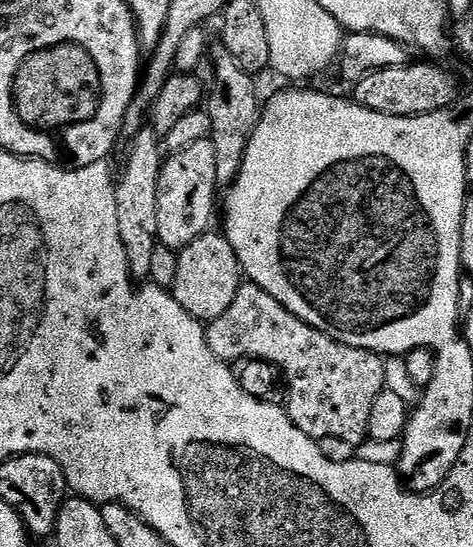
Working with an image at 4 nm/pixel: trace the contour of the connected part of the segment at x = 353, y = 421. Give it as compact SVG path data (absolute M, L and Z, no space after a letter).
M246 281L236 293L236 301L228 305L228 313L209 320L206 327L208 349L216 353L218 359L232 365L238 359L263 359L276 365L282 371L288 388L288 402L284 410L306 436L315 441L324 437L341 437L352 444L367 442L369 436L369 418L372 407L380 393L386 390L386 359L375 351L356 349L344 345L320 329L312 329L300 317L288 313L272 293L264 293L255 283Z

